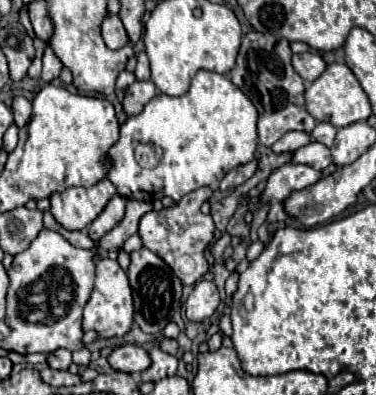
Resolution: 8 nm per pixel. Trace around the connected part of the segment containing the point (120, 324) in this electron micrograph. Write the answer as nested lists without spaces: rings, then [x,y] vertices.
[[[101,258],[95,266],[95,288],[83,310],[83,332],[93,330],[99,334],[99,338],[115,338],[115,336],[121,338],[133,328],[133,316],[135,316],[133,294],[125,270],[119,266],[117,260]]]

